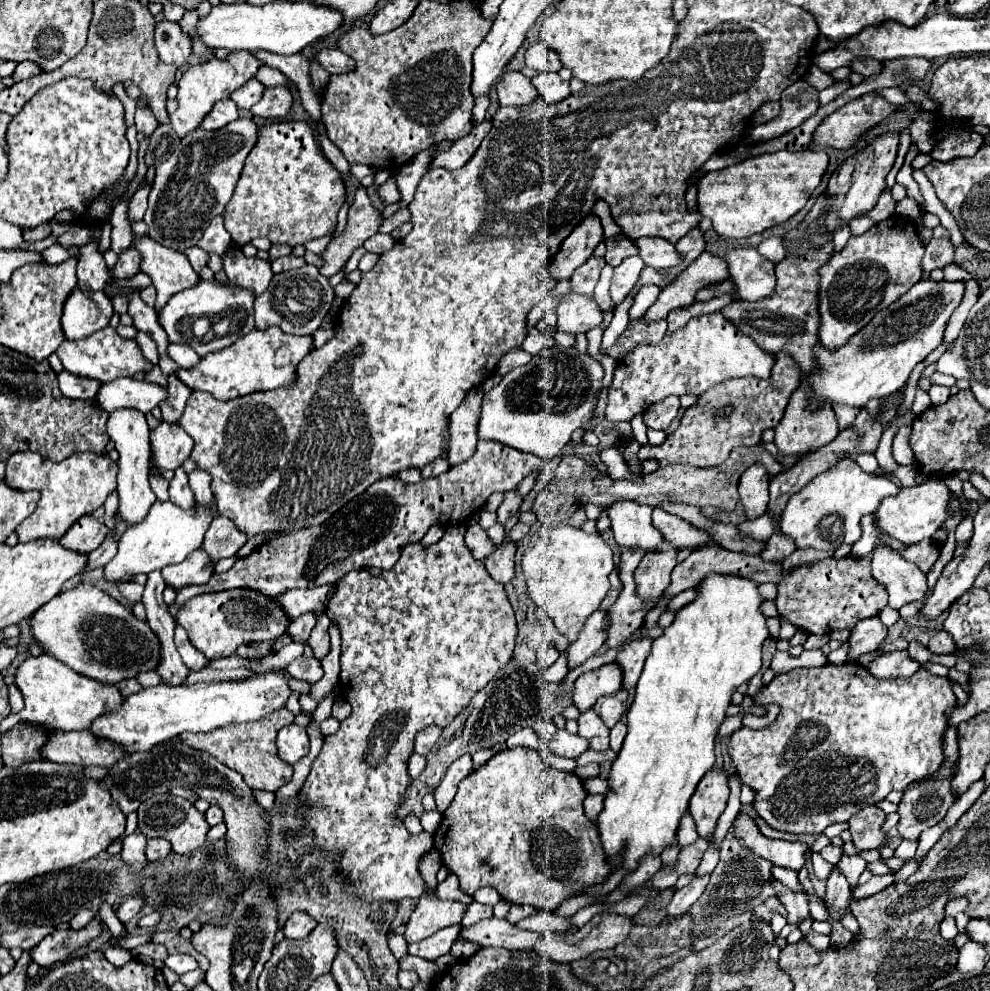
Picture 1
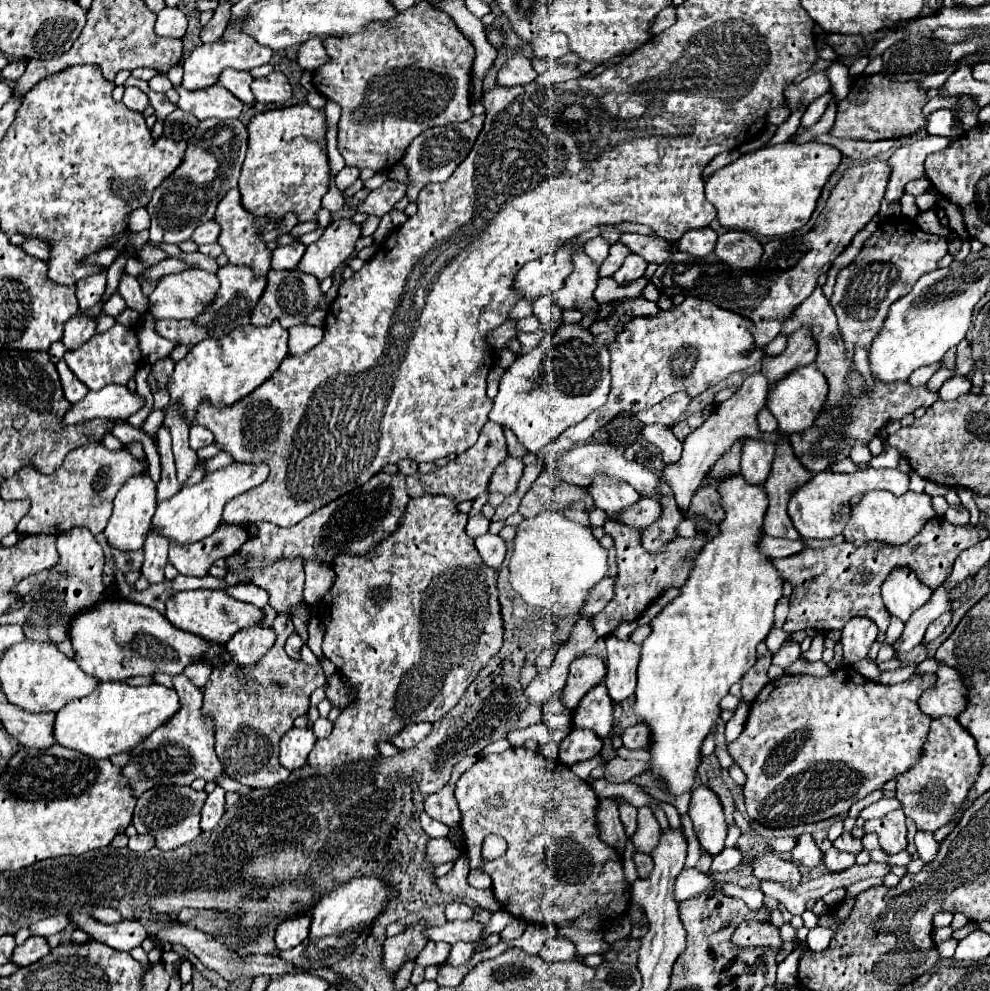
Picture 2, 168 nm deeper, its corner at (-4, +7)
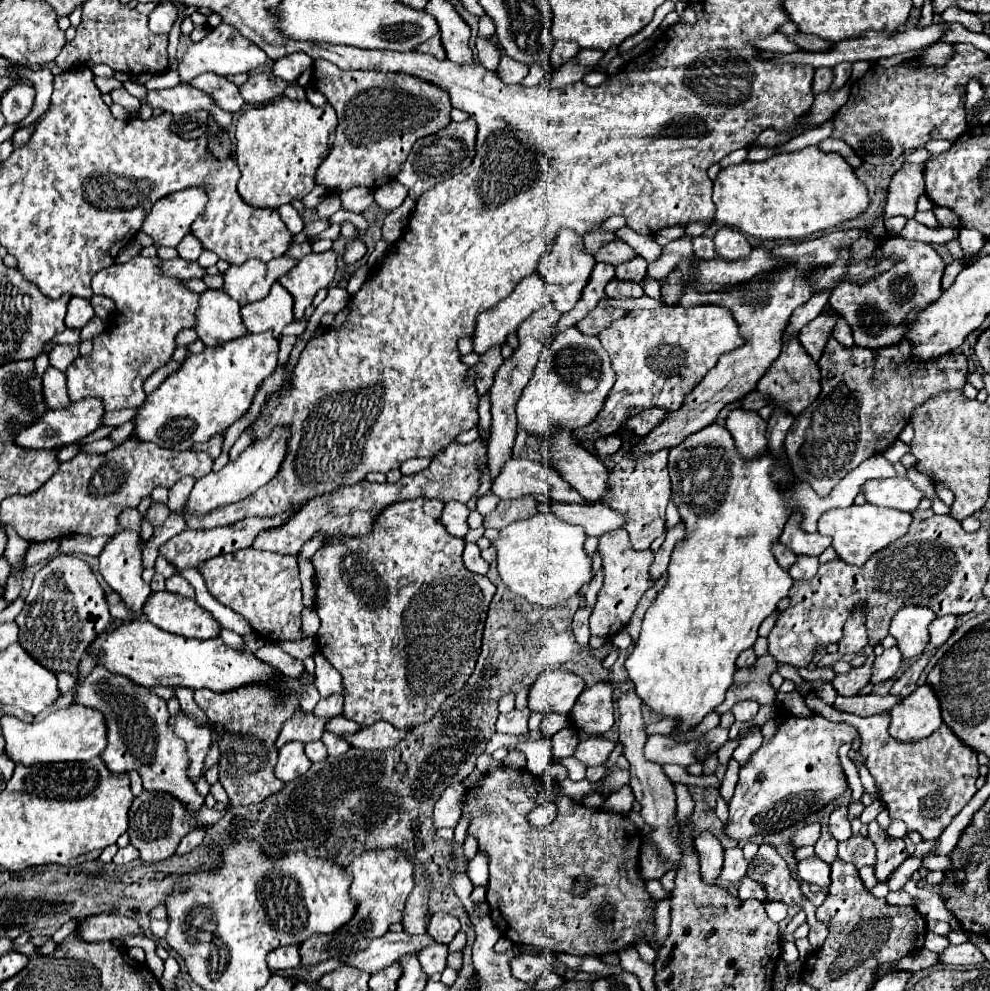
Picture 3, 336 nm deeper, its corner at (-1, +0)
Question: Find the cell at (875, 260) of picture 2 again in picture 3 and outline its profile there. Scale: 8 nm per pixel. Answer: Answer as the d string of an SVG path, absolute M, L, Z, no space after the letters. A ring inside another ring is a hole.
M903 237L883 239L873 255L881 259L893 257L893 267L885 271L885 275L877 275L873 283L865 283L865 287L841 281L839 287L831 291L829 305L849 323L855 345L877 349L899 343L905 333L903 323L911 321L921 307L927 307L941 295L941 275L945 271L945 263L929 243L907 241Z

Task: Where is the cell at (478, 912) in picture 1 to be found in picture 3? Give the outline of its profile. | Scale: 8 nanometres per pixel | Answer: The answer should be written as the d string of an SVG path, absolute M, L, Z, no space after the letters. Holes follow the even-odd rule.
M435 913L431 917L431 923L427 927L427 933L437 941L437 943L451 943L451 939L457 935L461 929L461 923L457 917L449 913Z

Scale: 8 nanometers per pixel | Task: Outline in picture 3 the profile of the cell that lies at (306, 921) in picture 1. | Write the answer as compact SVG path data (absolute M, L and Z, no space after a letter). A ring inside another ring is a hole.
M277 947L277 951L271 951L267 955L269 969L291 969L301 963L299 947Z

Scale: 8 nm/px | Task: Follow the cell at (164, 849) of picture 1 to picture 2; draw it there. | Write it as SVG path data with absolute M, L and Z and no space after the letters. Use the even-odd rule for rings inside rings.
M136 834L136 836L132 836L130 840L128 840L128 850L132 850L132 852L144 852L144 850L148 850L148 848L154 848L154 840L152 840L152 836L140 836L140 834Z

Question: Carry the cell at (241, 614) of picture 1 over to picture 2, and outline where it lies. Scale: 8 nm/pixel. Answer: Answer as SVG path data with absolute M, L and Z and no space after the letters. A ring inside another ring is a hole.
M190 590L190 592L178 592L166 600L166 612L164 616L180 630L192 632L196 636L202 636L210 642L228 642L234 632L246 626L256 626L262 618L262 612L246 602L230 598L224 590Z

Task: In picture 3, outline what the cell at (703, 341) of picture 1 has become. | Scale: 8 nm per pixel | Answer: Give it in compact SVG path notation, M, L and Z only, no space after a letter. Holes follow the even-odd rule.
M677 305L653 311L631 311L625 319L617 319L611 327L601 331L599 339L611 357L617 381L609 391L599 417L573 431L577 441L595 441L597 437L617 433L629 417L651 407L677 411L685 401L685 395L689 395L707 371L717 365L717 359L743 343L739 325L729 309L717 305L701 305L693 309Z

